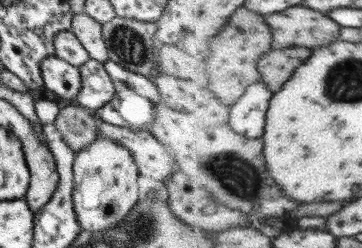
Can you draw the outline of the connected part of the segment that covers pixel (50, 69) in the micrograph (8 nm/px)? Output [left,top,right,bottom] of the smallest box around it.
[39,56,81,99]

